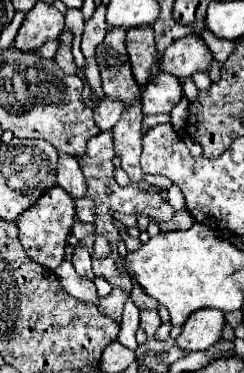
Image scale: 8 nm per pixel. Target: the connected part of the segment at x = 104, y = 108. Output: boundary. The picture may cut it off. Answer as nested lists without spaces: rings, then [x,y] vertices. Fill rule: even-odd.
[[[103,98],[101,104],[97,108],[93,108],[93,118],[95,118],[95,124],[99,130],[111,130],[117,120],[121,118],[121,112],[123,112],[123,104],[115,102],[115,100],[107,100]]]

